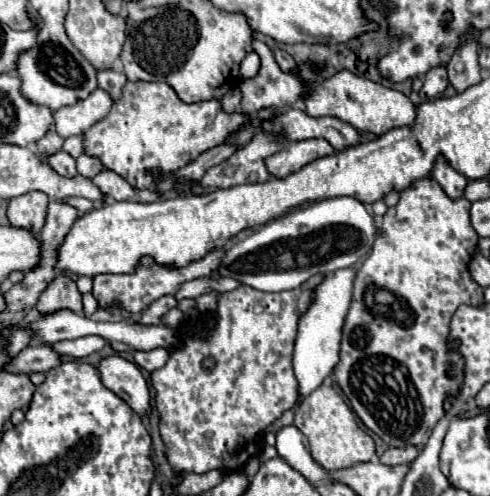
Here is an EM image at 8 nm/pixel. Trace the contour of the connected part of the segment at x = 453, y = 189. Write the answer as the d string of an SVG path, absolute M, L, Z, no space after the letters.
M439 158L439 160L435 162L433 180L437 180L439 186L443 188L443 192L445 192L449 198L453 198L453 200L457 200L457 198L461 198L461 196L465 194L465 186L467 186L467 182L469 182L465 176L461 176L459 172L455 172L443 158Z

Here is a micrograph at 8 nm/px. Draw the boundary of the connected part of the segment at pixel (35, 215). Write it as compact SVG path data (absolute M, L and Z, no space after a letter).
M43 192L23 194L19 198L9 200L7 218L9 218L11 226L15 226L15 228L31 228L31 232L35 232L35 236L37 236L39 230L45 224L47 204L49 204L49 198Z

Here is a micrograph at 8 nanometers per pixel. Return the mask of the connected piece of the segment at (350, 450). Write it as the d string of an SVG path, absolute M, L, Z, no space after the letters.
M321 384L315 392L305 396L295 412L293 424L307 436L313 460L325 470L349 468L359 462L369 462L375 456L373 438L357 426L351 408L343 402L343 398L331 386Z

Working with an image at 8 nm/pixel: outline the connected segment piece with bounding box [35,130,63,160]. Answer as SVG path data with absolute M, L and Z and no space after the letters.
M49 130L47 136L43 136L43 140L35 144L35 150L39 152L39 156L43 156L43 160L47 160L47 152L59 152L61 146L63 146L63 138L59 138L55 130Z

